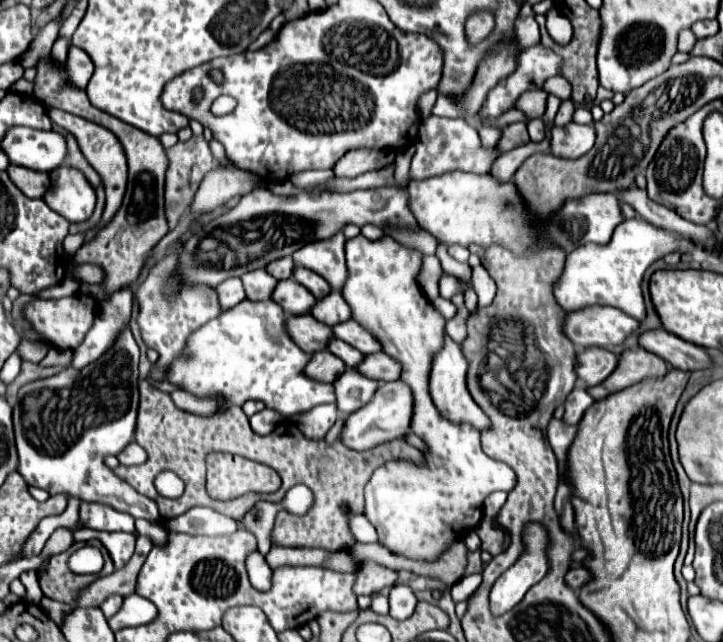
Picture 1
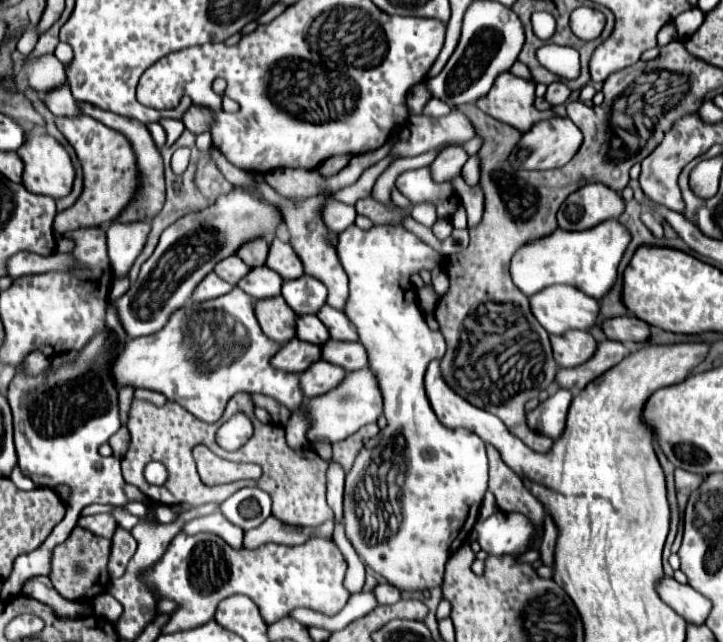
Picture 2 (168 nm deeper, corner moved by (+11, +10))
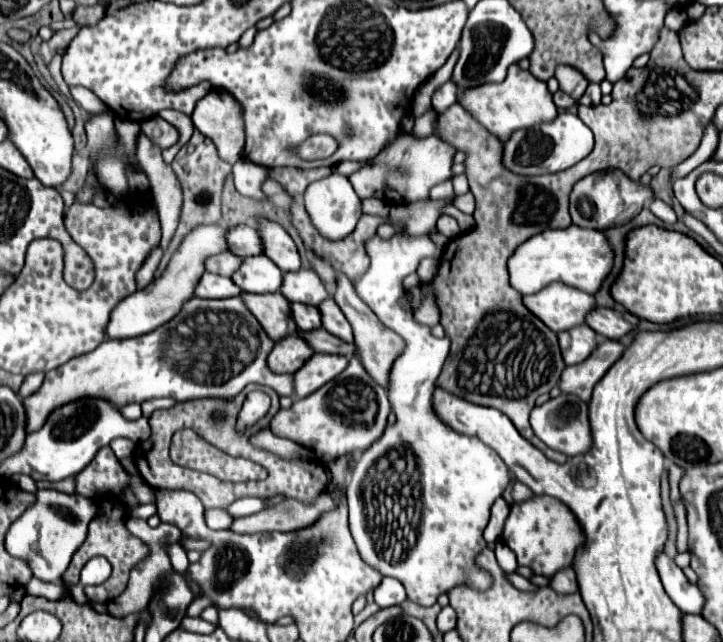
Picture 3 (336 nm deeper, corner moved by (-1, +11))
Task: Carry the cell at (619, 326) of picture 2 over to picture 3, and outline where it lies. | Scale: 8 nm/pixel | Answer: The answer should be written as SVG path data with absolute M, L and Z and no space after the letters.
M596 306L596 312L592 312L592 316L588 316L588 320L586 320L586 324L596 334L602 334L604 338L610 338L610 340L618 340L620 336L634 330L636 322L638 322L638 318L626 310L598 308L598 306Z

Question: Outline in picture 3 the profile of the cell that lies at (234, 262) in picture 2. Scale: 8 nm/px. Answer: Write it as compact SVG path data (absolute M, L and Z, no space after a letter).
M222 252L220 256L210 256L210 258L204 262L206 272L220 274L220 276L232 276L238 266L240 266L240 258L234 256L232 252Z

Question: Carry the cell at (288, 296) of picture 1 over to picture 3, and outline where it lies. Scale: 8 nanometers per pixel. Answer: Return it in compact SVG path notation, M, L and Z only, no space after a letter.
M264 254L248 256L248 260L242 260L240 268L232 274L232 282L244 292L268 294L278 292L282 286L282 272Z

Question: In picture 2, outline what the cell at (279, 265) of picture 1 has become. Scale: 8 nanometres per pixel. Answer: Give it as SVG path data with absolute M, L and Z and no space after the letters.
M256 239L256 241L250 241L248 245L242 245L240 251L238 251L238 257L250 265L250 267L260 267L266 263L266 257L268 257L268 243L264 239Z

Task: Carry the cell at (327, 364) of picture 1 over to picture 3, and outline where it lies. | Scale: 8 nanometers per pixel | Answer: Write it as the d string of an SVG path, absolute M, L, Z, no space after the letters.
M292 334L274 344L268 356L268 368L278 374L294 374L312 354L314 350L298 334Z

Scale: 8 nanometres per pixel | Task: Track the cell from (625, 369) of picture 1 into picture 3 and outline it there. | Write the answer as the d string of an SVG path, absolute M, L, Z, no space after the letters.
M604 340L602 344L596 346L596 352L588 356L588 360L566 366L560 378L560 390L564 394L576 394L584 402L590 402L592 388L594 384L608 372L608 368L622 356L624 346L614 342L614 340Z

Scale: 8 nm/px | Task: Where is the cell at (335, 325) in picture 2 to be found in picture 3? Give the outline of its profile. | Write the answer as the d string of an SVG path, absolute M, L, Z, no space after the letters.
M332 298L324 300L324 304L320 304L318 310L322 314L322 326L328 332L332 332L332 336L336 336L336 338L340 338L340 340L344 340L348 344L354 340L352 338L352 328L348 324L346 316L342 314L342 310L338 308L338 304Z

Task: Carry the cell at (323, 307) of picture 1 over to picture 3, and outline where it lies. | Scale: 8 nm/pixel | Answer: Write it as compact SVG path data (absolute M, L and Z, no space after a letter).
M302 268L300 272L286 272L280 294L290 302L302 302L310 306L318 306L328 298L328 292L314 270Z

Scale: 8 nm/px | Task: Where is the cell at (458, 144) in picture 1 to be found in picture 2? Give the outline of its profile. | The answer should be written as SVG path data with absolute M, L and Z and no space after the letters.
M432 99L432 101L428 101L428 105L424 105L424 109L422 109L422 115L428 115L428 117L434 117L434 119L438 119L438 117L444 117L444 115L448 115L452 109L444 103L444 101L438 101L438 99Z

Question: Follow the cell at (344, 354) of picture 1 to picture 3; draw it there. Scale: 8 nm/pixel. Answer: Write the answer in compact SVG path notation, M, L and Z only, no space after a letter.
M290 304L290 308L292 308L292 318L296 320L296 326L300 330L314 330L322 326L318 308L304 306L304 304Z

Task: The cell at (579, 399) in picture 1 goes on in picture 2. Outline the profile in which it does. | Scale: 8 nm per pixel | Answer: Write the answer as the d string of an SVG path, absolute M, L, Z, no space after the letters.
M558 389L554 395L550 395L544 403L540 403L534 411L528 413L528 425L538 433L558 439L564 431L570 401L572 393L568 389Z

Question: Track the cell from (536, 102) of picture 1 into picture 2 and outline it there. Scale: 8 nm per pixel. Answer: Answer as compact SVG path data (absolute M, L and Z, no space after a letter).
M510 71L500 73L498 79L494 81L492 89L488 91L486 97L482 97L476 105L492 115L494 119L508 123L520 131L528 131L536 121L540 119L552 119L556 117L556 113L550 111L536 111L534 106L535 84L520 83L518 87L518 79L516 75L512 75Z

